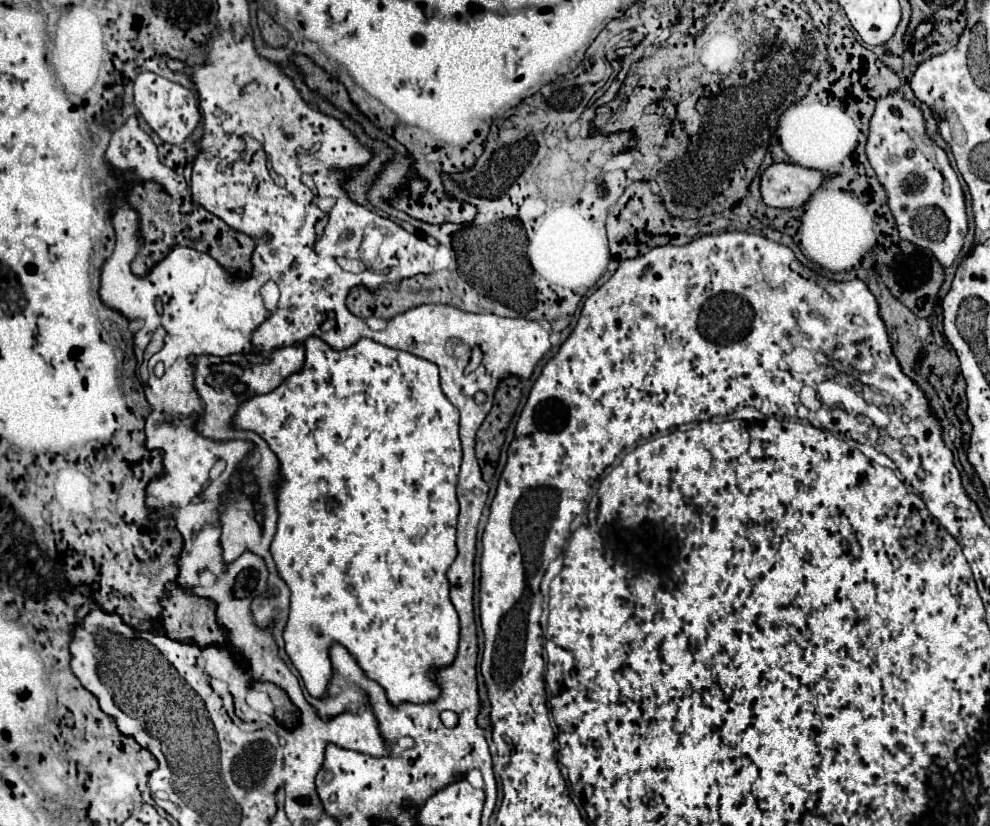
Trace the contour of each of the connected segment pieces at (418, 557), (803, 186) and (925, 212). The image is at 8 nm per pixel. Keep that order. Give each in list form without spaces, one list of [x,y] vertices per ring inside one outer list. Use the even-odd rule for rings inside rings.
[[[311,338],[307,340],[305,350],[307,350],[307,360],[303,372],[285,380],[285,384],[281,384],[275,392],[269,392],[267,396],[255,396],[255,400],[247,400],[247,404],[239,408],[239,416],[235,416],[235,428],[259,432],[259,436],[267,440],[267,444],[271,446],[271,450],[277,454],[281,462],[281,472],[285,474],[285,478],[279,484],[279,496],[277,496],[279,522],[277,522],[277,534],[271,544],[271,552],[275,556],[279,574],[291,588],[291,614],[283,634],[287,642],[285,646],[287,654],[295,664],[295,668],[299,670],[305,688],[315,698],[321,698],[325,694],[327,680],[331,678],[329,646],[337,640],[357,658],[361,668],[367,672],[367,676],[371,676],[385,688],[387,698],[393,704],[401,704],[401,702],[419,704],[423,700],[435,700],[435,696],[439,696],[439,688],[431,684],[431,668],[435,668],[435,664],[451,664],[459,642],[459,618],[449,600],[451,586],[445,574],[457,556],[455,524],[457,524],[459,504],[455,498],[455,484],[461,466],[460,413],[447,400],[447,396],[439,386],[437,366],[411,352],[395,350],[369,338],[361,338],[355,346],[347,350],[333,350],[323,340]],[[331,498],[337,500],[337,506],[333,508],[329,506]]]
[[[773,164],[761,176],[763,202],[773,208],[799,208],[829,176],[799,164]]]
[[[900,90],[877,104],[870,120],[867,156],[887,190],[899,236],[915,246],[929,248],[949,268],[961,252],[969,230],[965,194],[945,150],[927,136],[923,112],[906,100]]]

